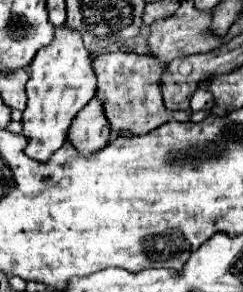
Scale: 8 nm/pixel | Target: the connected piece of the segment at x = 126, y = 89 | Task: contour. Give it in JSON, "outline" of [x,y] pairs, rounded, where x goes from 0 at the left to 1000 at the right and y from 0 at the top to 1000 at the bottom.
{"outline":[[[420,182],[387,195],[387,250],[403,264],[403,325],[428,353],[428,380],[453,421],[453,442],[486,462],[560,462],[609,455],[708,408],[782,414],[790,380],[691,380],[658,325],[658,257],[675,250],[675,216],[642,216],[626,188],[560,182]]]}

